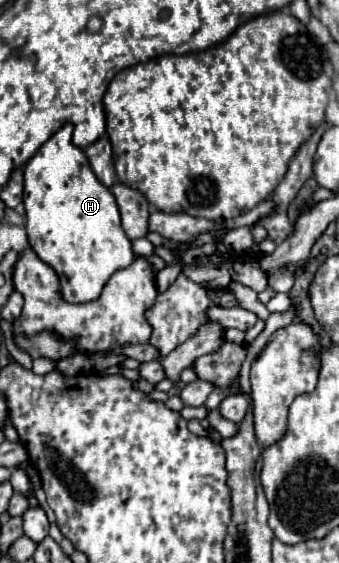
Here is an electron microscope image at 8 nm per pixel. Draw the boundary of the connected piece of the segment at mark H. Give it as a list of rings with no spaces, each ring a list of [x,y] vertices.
[[[65,123],[25,167],[25,229],[29,245],[59,275],[59,293],[69,303],[95,301],[109,277],[129,267],[137,253],[121,227],[111,189],[91,171],[87,155],[71,143],[73,125]]]

